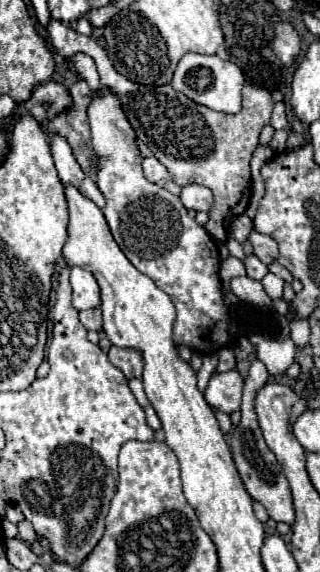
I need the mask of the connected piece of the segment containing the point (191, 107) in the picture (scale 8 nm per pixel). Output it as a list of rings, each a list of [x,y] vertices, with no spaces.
[[[53,17],[49,19],[47,31],[53,47],[61,55],[71,57],[73,53],[81,51],[93,57],[93,61],[97,63],[97,71],[101,75],[101,83],[117,91],[117,95],[121,97],[123,109],[127,113],[131,127],[137,133],[137,139],[143,141],[151,149],[151,153],[169,169],[177,185],[199,183],[213,191],[215,207],[209,209],[209,221],[205,229],[217,243],[225,243],[229,239],[231,221],[241,213],[245,213],[249,205],[249,187],[251,187],[249,161],[259,145],[261,129],[269,125],[271,119],[271,109],[273,109],[271,93],[267,89],[259,89],[245,83],[243,87],[245,103],[241,113],[237,115],[217,113],[209,107],[191,101],[183,93],[175,91],[171,85],[145,87],[129,81],[127,77],[119,75],[113,69],[113,63],[109,61],[105,49],[93,37],[79,35],[77,31],[65,27],[61,21]]]

